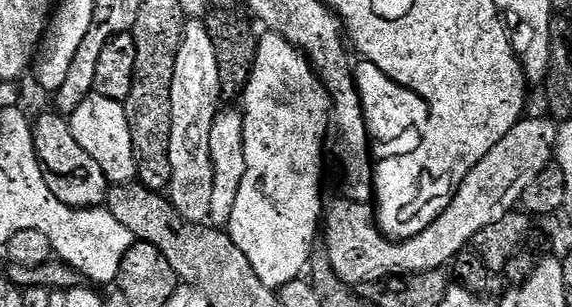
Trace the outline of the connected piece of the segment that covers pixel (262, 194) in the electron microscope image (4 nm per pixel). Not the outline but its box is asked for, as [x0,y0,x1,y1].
[226,31,330,291]

